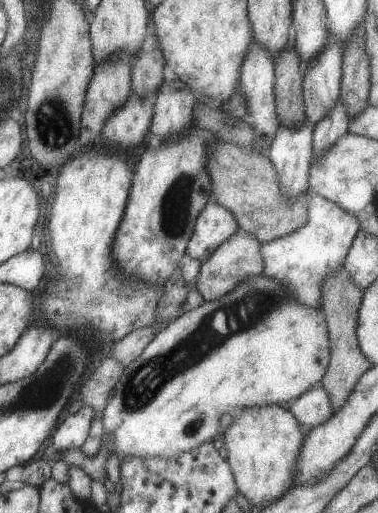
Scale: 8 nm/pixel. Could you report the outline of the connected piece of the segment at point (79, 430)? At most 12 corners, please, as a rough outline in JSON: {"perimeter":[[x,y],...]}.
{"perimeter":[[94,409],[64,413],[50,436],[56,452],[84,443]]}

